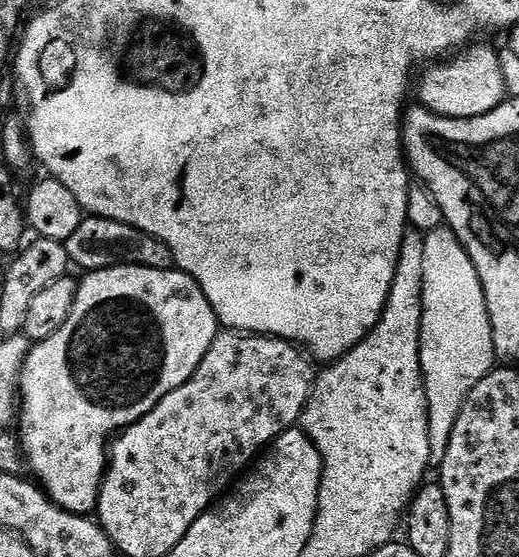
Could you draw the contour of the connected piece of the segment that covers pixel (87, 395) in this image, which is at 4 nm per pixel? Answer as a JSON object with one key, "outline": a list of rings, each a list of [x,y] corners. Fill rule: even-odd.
{"outline":[[[113,266],[103,270],[91,270],[81,275],[76,292],[76,304],[72,304],[72,312],[68,312],[68,320],[48,340],[33,343],[30,347],[30,355],[26,357],[26,363],[22,369],[20,379],[20,422],[22,427],[16,430],[16,437],[22,447],[25,465],[29,473],[40,483],[47,496],[62,510],[69,514],[81,514],[90,516],[98,509],[98,493],[102,487],[102,477],[106,474],[108,465],[108,440],[113,439],[119,432],[126,430],[136,420],[148,416],[168,392],[176,392],[180,384],[184,384],[200,368],[200,360],[212,348],[220,333],[220,323],[212,304],[204,296],[204,292],[198,286],[197,280],[191,274],[183,270],[157,270],[156,268],[144,268],[143,266]]]}

